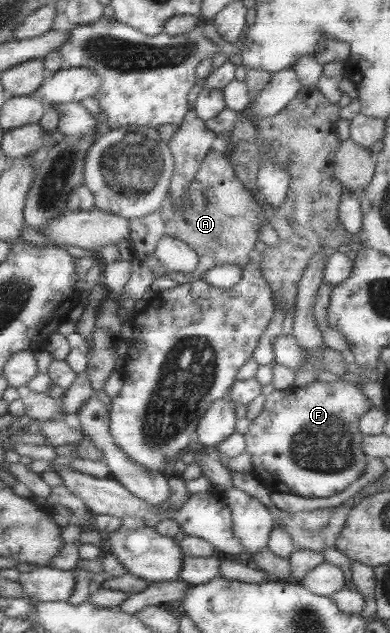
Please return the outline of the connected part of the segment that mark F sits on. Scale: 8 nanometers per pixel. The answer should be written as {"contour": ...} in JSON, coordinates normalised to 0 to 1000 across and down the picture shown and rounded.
{"contour":[[[908,597],[897,603],[890,599],[846,603],[805,600],[774,613],[697,616],[679,626],[672,648],[641,664],[631,684],[621,687],[626,712],[644,730],[641,744],[667,760],[677,779],[721,773],[731,780],[764,785],[833,787],[872,779],[923,754],[941,724],[923,706],[931,687],[918,678],[918,660],[951,643],[944,627],[908,608]]]}

